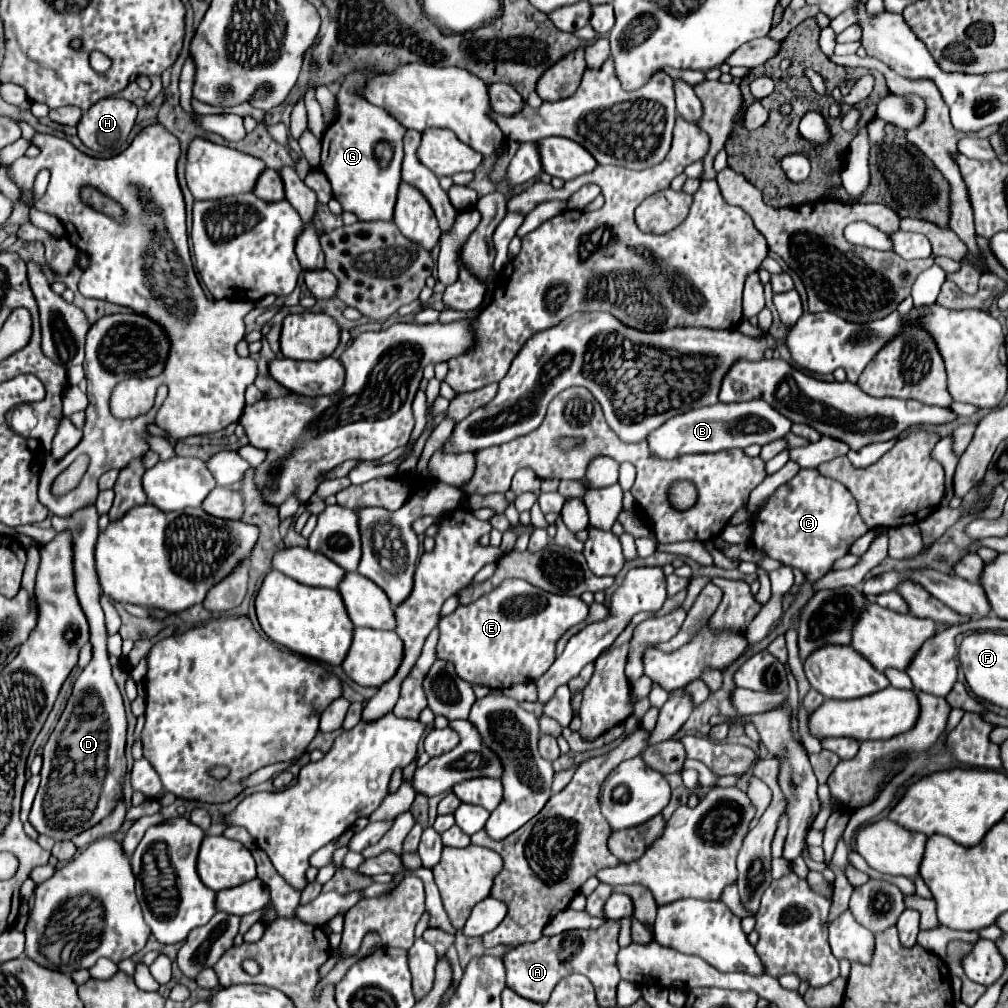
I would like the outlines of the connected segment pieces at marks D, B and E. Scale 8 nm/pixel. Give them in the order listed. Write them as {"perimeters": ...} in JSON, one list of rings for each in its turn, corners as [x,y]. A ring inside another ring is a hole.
{"perimeters":[[[[95,504],[74,512],[68,518],[52,516],[56,532],[72,534],[72,566],[74,588],[78,602],[88,618],[92,660],[74,682],[72,696],[50,734],[42,752],[42,782],[30,812],[30,824],[54,840],[72,840],[82,830],[96,826],[122,798],[122,780],[126,774],[126,714],[122,694],[112,678],[108,650],[106,650],[106,624],[100,608],[100,584],[94,570],[94,550],[98,538],[98,510]]],[[[760,400],[736,402],[736,404],[714,404],[698,410],[690,410],[686,414],[678,414],[678,418],[670,418],[664,422],[654,434],[650,434],[648,444],[650,450],[658,458],[678,458],[682,454],[698,454],[698,452],[720,452],[730,448],[746,448],[750,444],[766,446],[772,440],[784,438],[790,432],[792,422],[776,412],[770,404]]],[[[508,578],[488,594],[480,596],[468,606],[458,606],[450,616],[442,618],[438,624],[440,640],[436,644],[436,658],[452,662],[458,678],[470,684],[482,684],[492,690],[506,690],[514,684],[538,680],[556,660],[556,642],[572,626],[584,622],[588,616],[588,606],[576,596],[550,594],[540,590],[526,580]]]]}

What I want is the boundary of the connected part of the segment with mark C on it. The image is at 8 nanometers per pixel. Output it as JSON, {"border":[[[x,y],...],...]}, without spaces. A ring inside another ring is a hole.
{"border":[[[808,468],[782,484],[758,508],[752,522],[752,546],[782,566],[798,568],[808,582],[816,582],[832,570],[836,560],[848,554],[854,540],[864,536],[866,530],[868,526],[862,522],[848,488],[834,478],[822,476],[816,468]]]}

